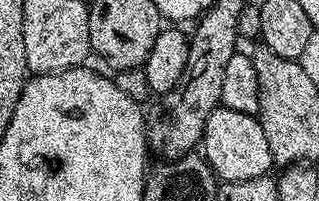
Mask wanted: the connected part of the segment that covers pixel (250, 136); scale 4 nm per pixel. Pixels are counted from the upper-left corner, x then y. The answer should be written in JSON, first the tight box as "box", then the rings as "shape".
{"box":[203,105,275,183],"shape":[[[219,105],[211,117],[207,117],[204,147],[203,157],[208,161],[209,168],[218,180],[226,183],[251,181],[255,177],[269,175],[275,167],[271,149],[267,149],[267,137],[263,137],[261,122],[247,113],[235,113],[235,109]]]}

